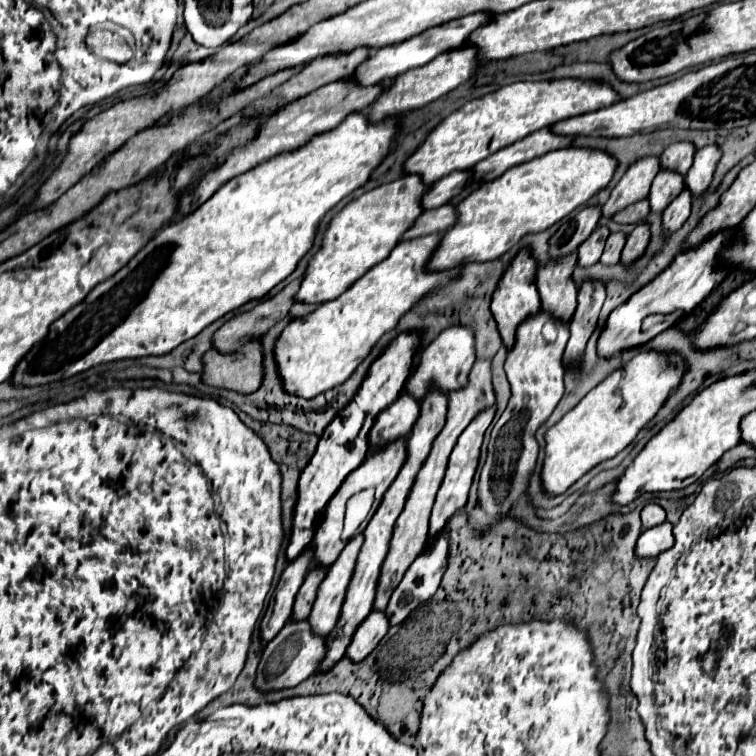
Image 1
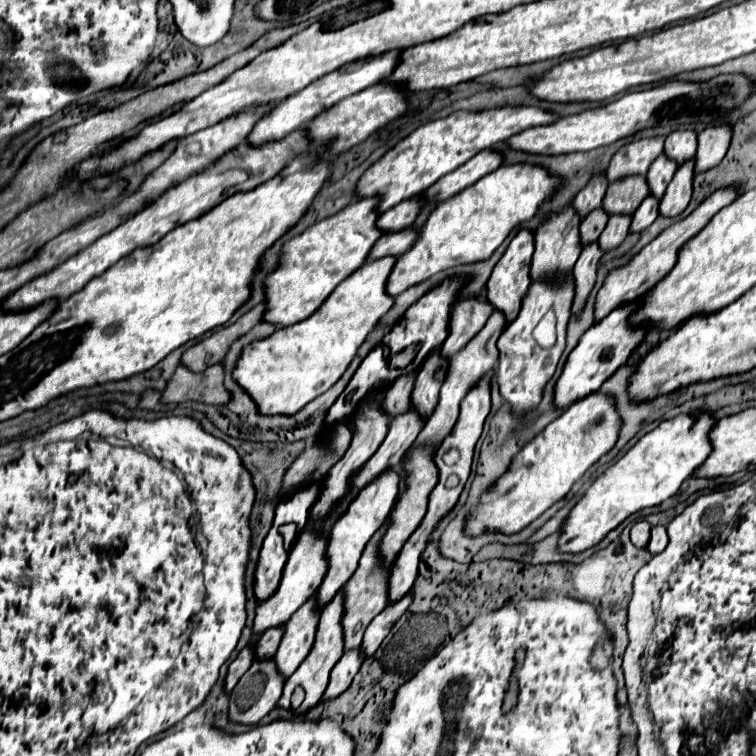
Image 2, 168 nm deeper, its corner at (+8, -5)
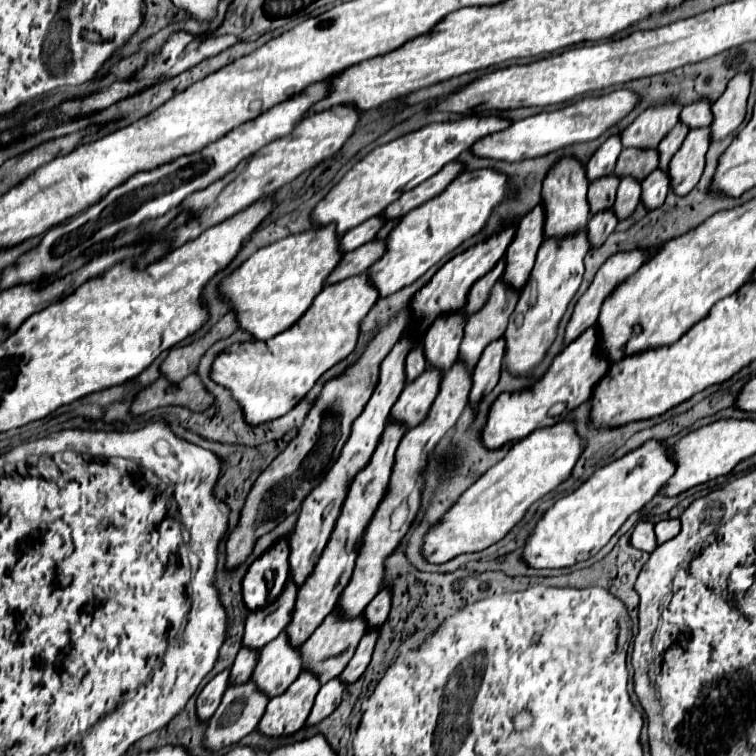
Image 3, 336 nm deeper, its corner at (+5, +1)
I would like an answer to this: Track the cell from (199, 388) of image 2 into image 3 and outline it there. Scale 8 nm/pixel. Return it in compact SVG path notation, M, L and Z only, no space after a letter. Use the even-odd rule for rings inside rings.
M197 373L189 375L177 385L165 377L159 377L135 397L131 413L141 415L163 405L187 405L193 411L205 411L211 407L211 403L213 395L205 389Z

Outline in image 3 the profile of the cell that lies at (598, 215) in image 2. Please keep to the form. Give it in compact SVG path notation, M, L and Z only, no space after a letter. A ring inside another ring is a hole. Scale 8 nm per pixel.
M609 175L609 177L603 177L599 181L593 181L589 185L589 207L591 207L591 213L597 215L601 211L607 211L613 207L615 203L615 191L617 191L617 185L619 185L619 179Z

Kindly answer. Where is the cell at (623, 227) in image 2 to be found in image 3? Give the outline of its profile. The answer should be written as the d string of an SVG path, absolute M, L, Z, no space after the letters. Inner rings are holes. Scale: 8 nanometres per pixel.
M621 179L619 189L617 189L617 199L613 205L613 213L619 221L627 219L633 215L633 211L639 205L639 197L641 197L641 185L635 179Z

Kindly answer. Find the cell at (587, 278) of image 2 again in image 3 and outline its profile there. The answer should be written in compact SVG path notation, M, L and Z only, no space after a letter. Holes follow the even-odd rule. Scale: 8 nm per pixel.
M603 211L603 213L597 213L591 217L591 225L587 225L587 237L589 237L589 243L591 247L597 247L597 245L603 245L605 239L613 233L615 225L619 221L615 219L613 211Z

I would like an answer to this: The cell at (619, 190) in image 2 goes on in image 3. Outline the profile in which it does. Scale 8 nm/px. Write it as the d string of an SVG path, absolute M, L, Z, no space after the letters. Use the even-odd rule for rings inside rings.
M623 149L613 175L623 179L623 177L633 177L637 181L643 181L651 171L655 171L659 165L659 155L657 149L651 151L641 151L641 149Z

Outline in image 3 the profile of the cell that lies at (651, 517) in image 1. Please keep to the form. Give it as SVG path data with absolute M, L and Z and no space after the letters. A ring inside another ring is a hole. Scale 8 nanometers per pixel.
M641 519L641 521L635 525L633 533L631 533L631 543L633 543L633 547L637 547L637 549L641 549L641 551L651 553L651 551L657 547L653 523Z

